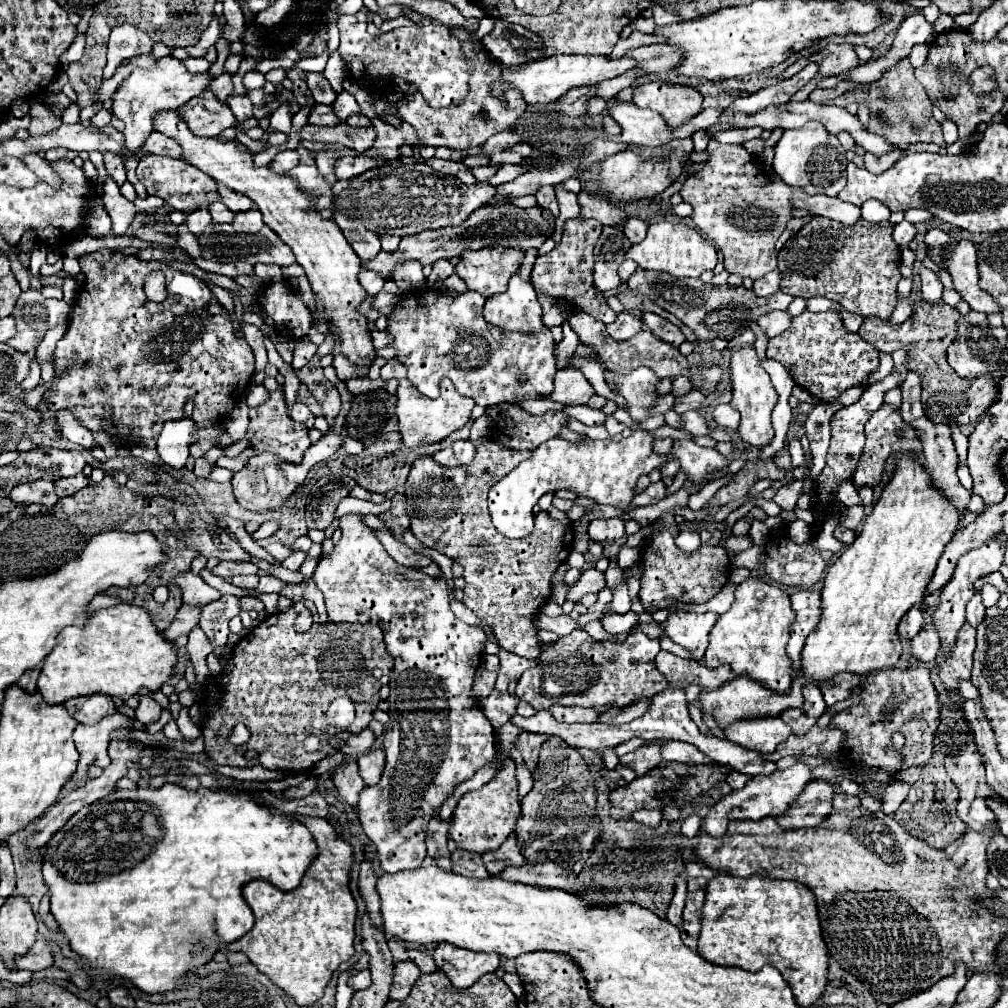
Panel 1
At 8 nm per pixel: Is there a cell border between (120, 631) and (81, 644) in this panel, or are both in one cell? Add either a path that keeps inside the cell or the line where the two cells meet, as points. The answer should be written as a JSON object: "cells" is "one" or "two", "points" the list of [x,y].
{"cells":"one","points":[[105,637]]}

